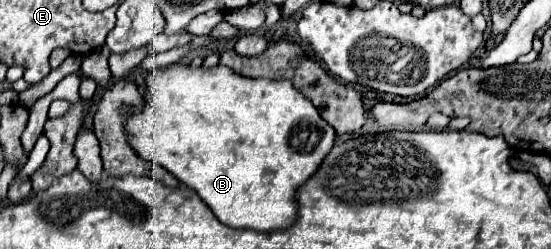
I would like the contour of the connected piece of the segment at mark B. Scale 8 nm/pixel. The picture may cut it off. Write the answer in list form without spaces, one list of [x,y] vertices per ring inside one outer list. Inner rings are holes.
[[[173,65],[169,69],[154,70],[145,83],[143,97],[147,99],[147,107],[139,115],[126,114],[125,123],[131,147],[135,147],[141,157],[163,165],[181,183],[197,191],[217,219],[229,227],[271,233],[295,223],[299,211],[295,193],[333,149],[335,131],[291,81],[247,79],[223,65],[211,71]]]

